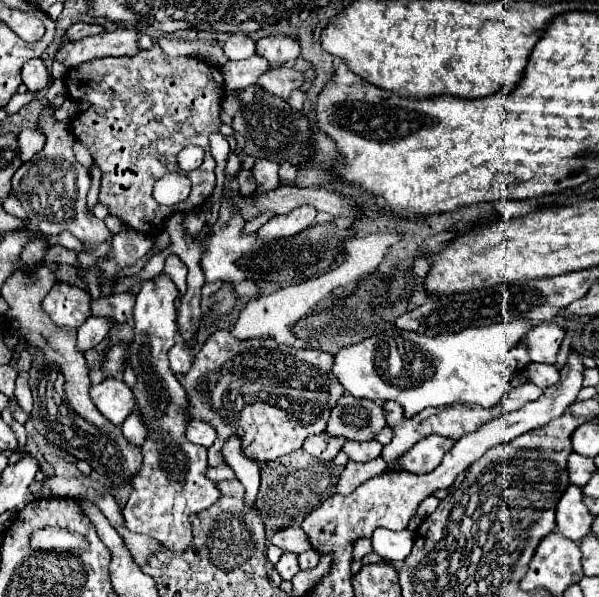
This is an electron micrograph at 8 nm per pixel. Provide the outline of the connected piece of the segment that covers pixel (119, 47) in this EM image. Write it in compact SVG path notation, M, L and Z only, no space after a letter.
M118 27L114 31L84 37L80 41L66 43L58 53L56 61L64 67L78 67L98 57L122 57L140 51L136 27Z

